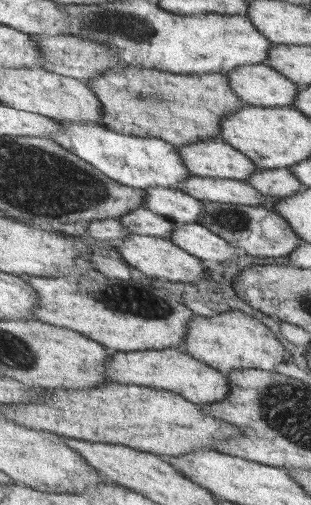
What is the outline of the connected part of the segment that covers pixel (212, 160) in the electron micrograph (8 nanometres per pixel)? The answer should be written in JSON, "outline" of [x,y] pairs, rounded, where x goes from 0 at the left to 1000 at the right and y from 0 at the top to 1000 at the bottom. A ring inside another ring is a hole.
{"outline":[[[701,275],[569,291],[627,349],[794,358],[836,337],[794,303]]]}

